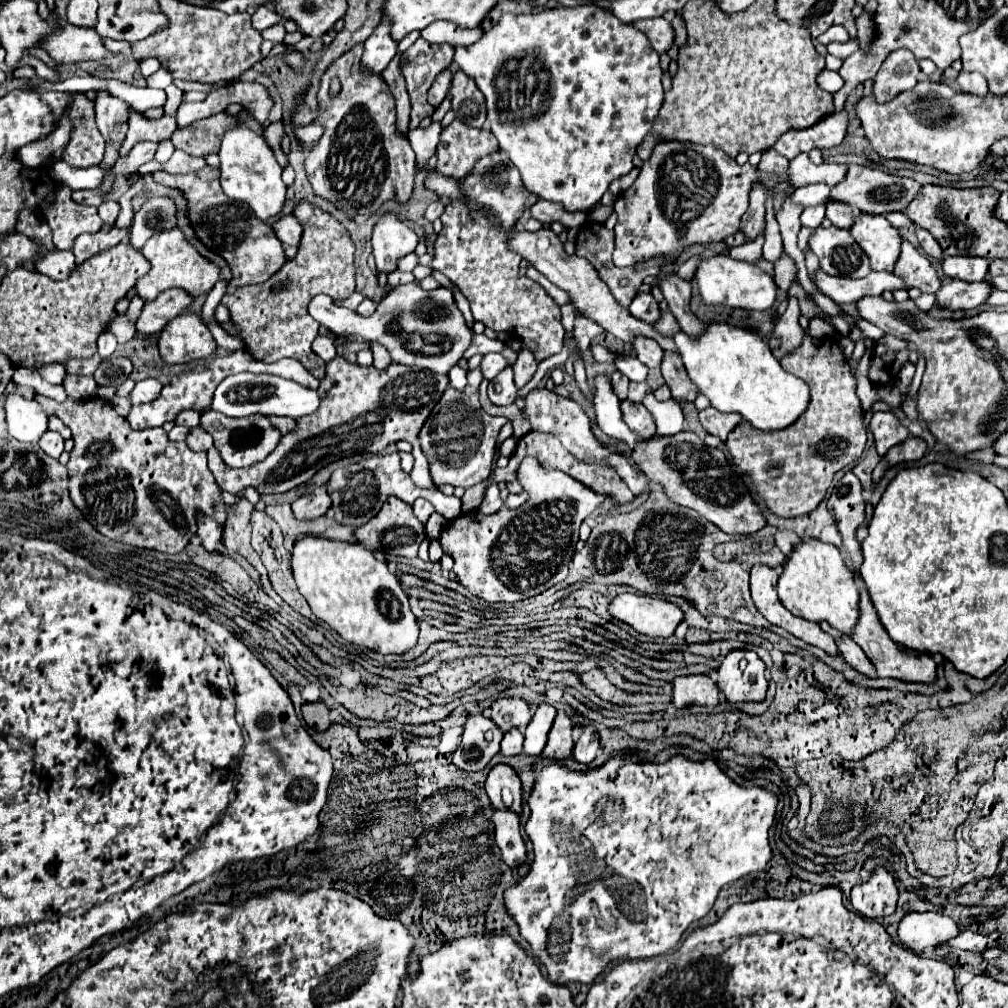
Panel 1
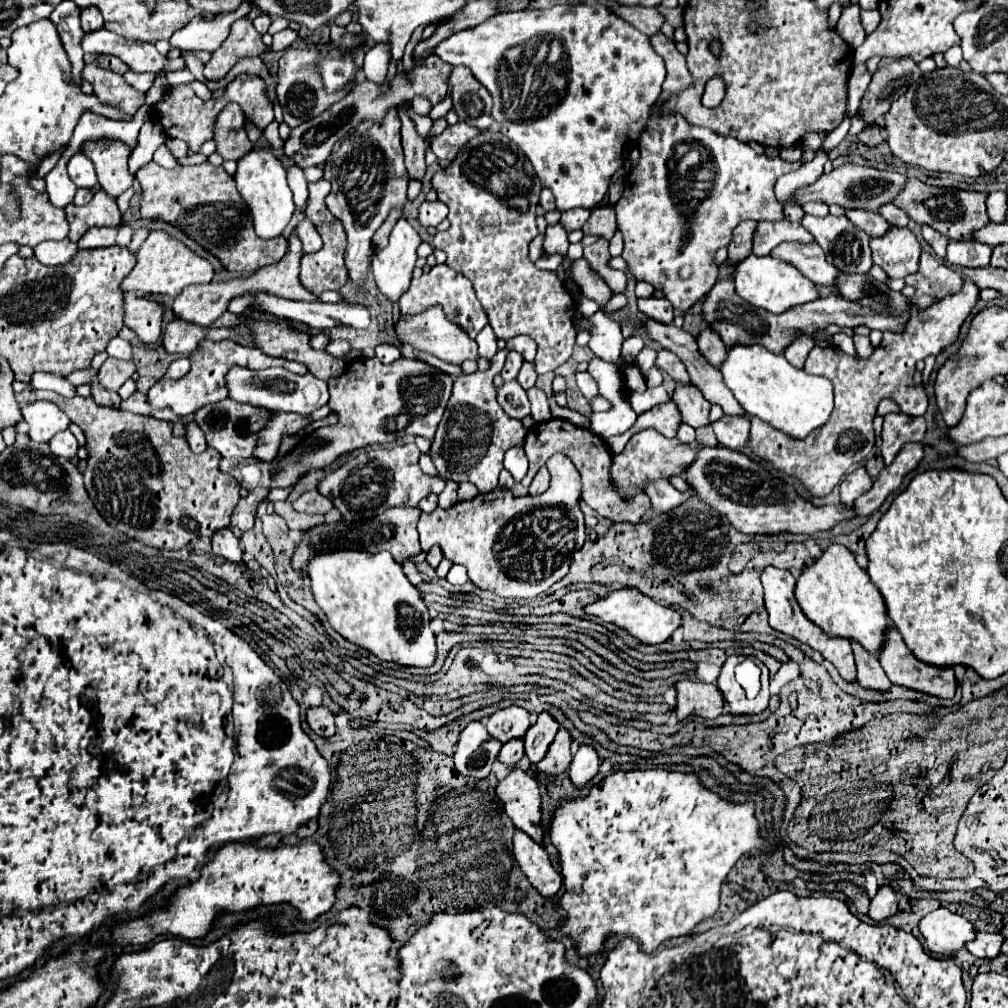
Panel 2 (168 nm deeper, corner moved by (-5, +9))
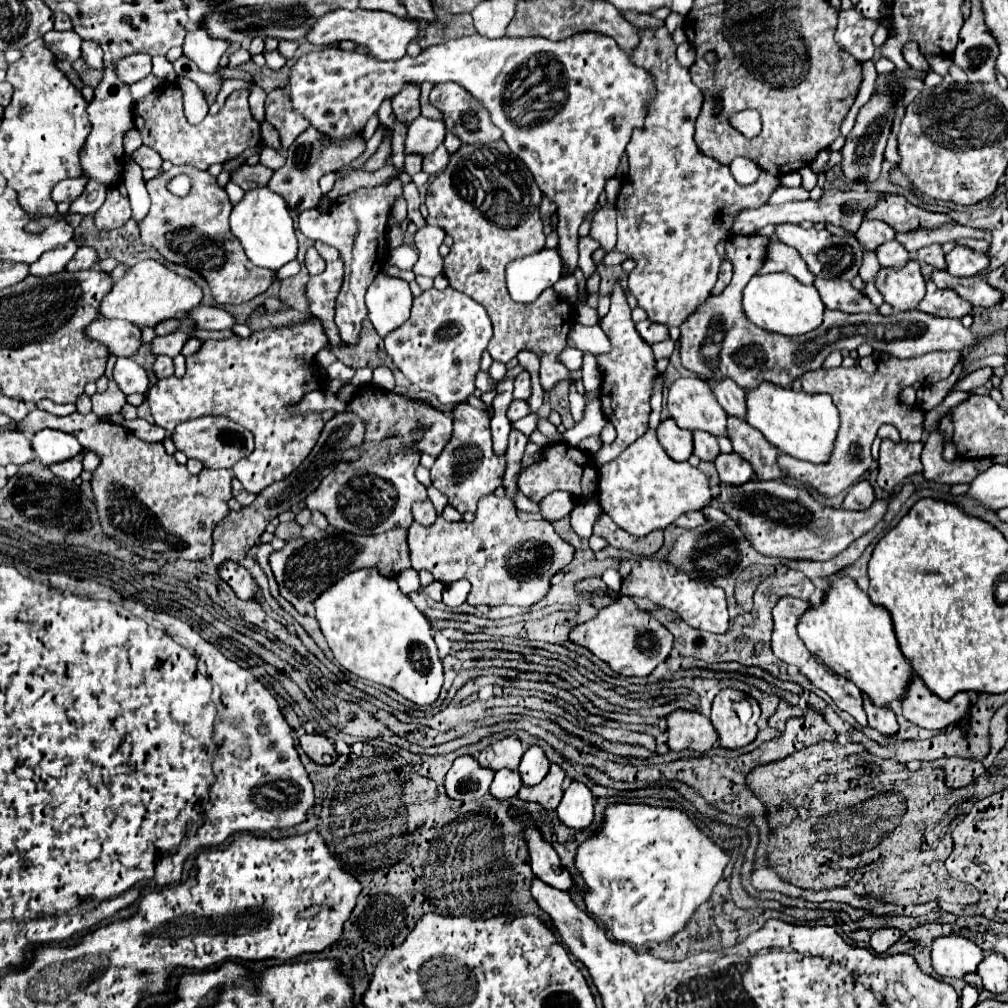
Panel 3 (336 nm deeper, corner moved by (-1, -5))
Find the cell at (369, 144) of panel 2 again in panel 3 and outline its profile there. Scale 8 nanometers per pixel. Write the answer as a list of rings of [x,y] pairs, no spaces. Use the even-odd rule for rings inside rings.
[[[379,184],[373,188],[353,190],[349,192],[347,198],[345,196],[337,198],[335,204],[331,204],[329,212],[319,212],[315,208],[309,208],[307,212],[299,214],[299,220],[297,220],[299,230],[311,240],[321,240],[325,244],[335,246],[341,252],[341,258],[345,262],[345,278],[335,306],[335,324],[345,344],[357,342],[361,322],[367,318],[365,292],[371,280],[375,278],[375,274],[385,266],[387,218],[389,218],[389,210],[393,208],[399,196],[401,196],[401,184]]]

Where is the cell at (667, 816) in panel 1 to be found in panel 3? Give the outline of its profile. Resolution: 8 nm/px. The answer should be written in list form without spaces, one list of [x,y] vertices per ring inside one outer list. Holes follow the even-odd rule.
[[[611,804],[603,822],[577,846],[575,870],[583,876],[583,900],[589,914],[605,922],[615,940],[643,948],[649,942],[667,942],[687,926],[697,908],[705,904],[731,860],[731,850],[721,848],[679,808],[655,808],[647,804]]]

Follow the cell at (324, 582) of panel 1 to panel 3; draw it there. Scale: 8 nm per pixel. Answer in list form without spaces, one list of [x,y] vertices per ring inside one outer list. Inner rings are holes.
[[[375,568],[355,570],[343,576],[339,582],[335,582],[331,588],[327,588],[327,592],[315,598],[313,604],[317,610],[321,632],[327,638],[327,644],[333,650],[335,660],[345,670],[349,670],[351,674],[359,678],[393,688],[401,696],[405,696],[407,700],[419,706],[427,706],[435,702],[443,686],[443,666],[441,666],[441,660],[437,656],[437,646],[431,636],[431,624],[415,608],[409,596],[405,596],[399,590],[395,578],[385,578],[381,572],[375,572]]]

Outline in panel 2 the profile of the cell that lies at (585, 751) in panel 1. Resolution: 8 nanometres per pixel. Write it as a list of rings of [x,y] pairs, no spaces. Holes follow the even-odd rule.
[[[581,746],[577,754],[573,756],[571,768],[569,768],[569,778],[575,788],[583,788],[587,782],[593,780],[593,776],[599,772],[599,756],[593,750],[593,746]]]

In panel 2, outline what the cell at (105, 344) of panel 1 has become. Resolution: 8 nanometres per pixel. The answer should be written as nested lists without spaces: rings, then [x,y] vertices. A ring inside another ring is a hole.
[[[115,336],[115,338],[109,342],[107,354],[113,356],[113,358],[119,358],[119,360],[133,360],[131,344],[129,344],[127,340],[121,340],[119,336]]]

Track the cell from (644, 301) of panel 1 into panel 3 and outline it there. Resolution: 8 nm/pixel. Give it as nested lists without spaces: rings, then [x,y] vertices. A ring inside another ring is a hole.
[[[645,320],[645,322],[639,322],[637,324],[637,332],[641,334],[641,338],[649,344],[655,344],[655,342],[663,342],[669,338],[669,328],[663,324],[655,324],[651,320]]]

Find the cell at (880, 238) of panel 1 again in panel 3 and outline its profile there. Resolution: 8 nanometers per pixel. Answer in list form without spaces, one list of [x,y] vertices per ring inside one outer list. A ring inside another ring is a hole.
[[[909,260],[903,270],[881,268],[875,276],[875,286],[895,312],[917,308],[919,300],[925,296],[925,280],[917,260]]]

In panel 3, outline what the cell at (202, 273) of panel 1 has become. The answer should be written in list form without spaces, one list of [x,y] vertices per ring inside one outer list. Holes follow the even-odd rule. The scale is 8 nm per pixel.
[[[143,260],[131,266],[127,274],[113,284],[113,290],[101,302],[101,316],[123,318],[139,328],[145,328],[145,326],[155,326],[157,322],[167,318],[177,318],[183,312],[197,308],[201,298],[203,290],[191,278],[175,274],[157,260]]]

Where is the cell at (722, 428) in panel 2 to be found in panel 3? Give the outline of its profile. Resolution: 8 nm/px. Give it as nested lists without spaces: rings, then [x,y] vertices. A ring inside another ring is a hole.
[[[737,452],[719,454],[719,456],[715,458],[715,466],[717,466],[719,478],[721,478],[723,484],[739,486],[739,484],[751,480],[751,474],[753,474],[751,464],[747,464]]]

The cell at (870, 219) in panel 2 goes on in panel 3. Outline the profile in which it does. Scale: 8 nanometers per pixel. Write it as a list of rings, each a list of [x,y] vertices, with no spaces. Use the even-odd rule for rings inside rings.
[[[891,240],[887,244],[881,244],[875,250],[875,256],[883,268],[903,268],[907,260],[911,260],[911,254],[905,250],[903,244],[897,240]]]

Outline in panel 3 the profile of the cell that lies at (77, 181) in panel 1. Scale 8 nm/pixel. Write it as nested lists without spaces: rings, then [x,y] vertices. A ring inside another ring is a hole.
[[[85,176],[83,178],[67,178],[63,182],[59,182],[53,188],[53,200],[55,202],[73,202],[77,200],[85,190]]]

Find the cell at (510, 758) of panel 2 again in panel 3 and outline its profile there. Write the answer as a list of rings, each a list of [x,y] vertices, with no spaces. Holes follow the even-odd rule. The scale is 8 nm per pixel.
[[[499,770],[495,772],[495,780],[491,784],[491,794],[499,800],[505,800],[505,798],[511,798],[519,792],[521,788],[521,780],[519,780],[519,772],[517,770]]]

